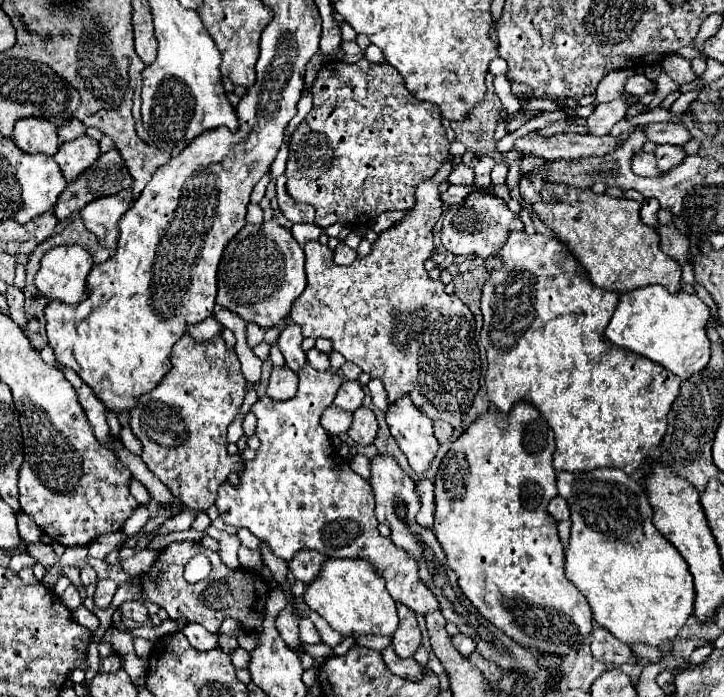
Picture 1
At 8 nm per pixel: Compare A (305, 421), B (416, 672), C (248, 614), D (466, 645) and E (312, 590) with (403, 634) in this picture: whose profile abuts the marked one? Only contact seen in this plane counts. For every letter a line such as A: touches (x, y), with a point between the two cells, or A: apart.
A: touches (406, 606)
B: touches (398, 654)
C: apart
D: apart
E: touches (398, 618)

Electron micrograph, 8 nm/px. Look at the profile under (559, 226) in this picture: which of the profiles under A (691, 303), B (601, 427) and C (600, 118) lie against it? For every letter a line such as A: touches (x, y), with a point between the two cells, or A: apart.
A: touches (652, 284)
B: touches (584, 269)
C: apart

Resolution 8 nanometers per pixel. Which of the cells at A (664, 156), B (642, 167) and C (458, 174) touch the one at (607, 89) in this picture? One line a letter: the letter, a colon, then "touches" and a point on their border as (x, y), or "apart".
A: apart
B: apart
C: apart

